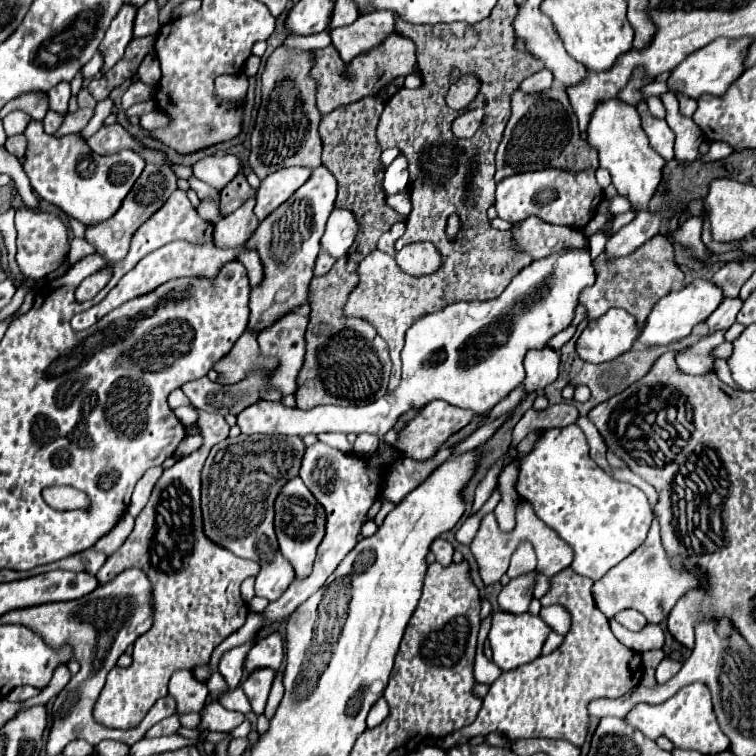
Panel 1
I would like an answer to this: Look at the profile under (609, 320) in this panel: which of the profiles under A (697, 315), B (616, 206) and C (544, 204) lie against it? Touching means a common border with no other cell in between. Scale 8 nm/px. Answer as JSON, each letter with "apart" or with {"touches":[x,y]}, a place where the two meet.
{"A":{"touches":[638,336]},"B":"apart","C":"apart"}

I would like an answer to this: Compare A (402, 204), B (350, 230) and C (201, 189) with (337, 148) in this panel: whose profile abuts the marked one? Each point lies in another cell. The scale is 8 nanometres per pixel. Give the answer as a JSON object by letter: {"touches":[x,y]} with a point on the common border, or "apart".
{"A":{"touches":[394,208]},"B":{"touches":[356,220]},"C":"apart"}

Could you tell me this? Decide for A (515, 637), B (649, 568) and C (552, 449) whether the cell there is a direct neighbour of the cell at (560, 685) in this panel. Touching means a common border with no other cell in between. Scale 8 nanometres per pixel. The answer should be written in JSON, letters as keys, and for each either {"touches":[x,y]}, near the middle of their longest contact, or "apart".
{"A":{"touches":[522,665]},"B":{"touches":[596,604]},"C":{"touches":[582,574]}}

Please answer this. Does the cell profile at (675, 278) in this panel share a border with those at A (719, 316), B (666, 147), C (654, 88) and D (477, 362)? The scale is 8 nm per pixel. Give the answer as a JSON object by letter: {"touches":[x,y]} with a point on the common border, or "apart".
{"A":"apart","B":"apart","C":"apart","D":{"touches":[590,285]}}

